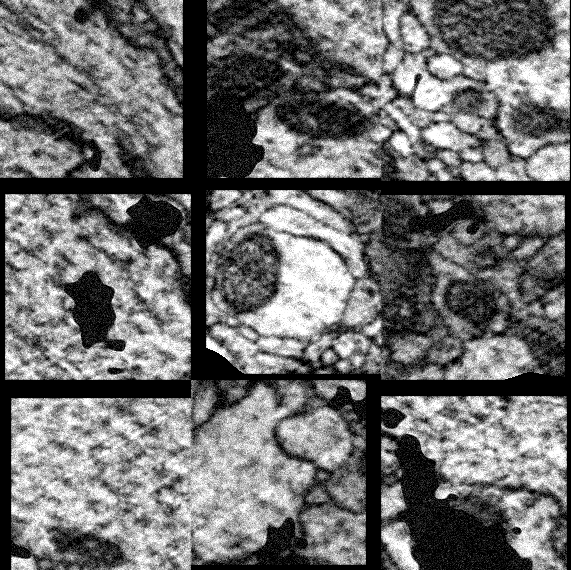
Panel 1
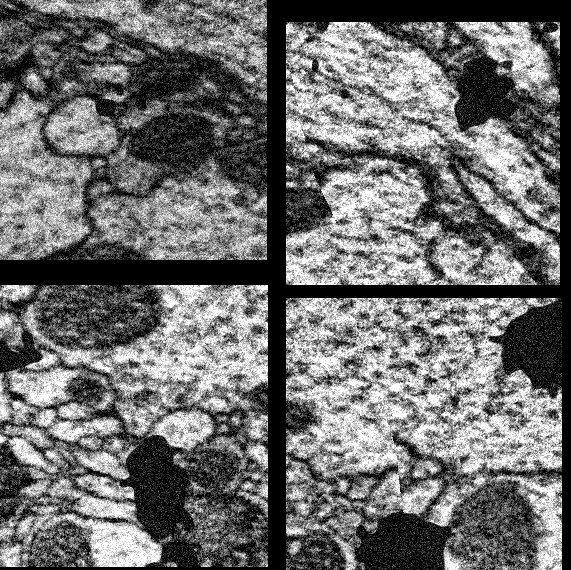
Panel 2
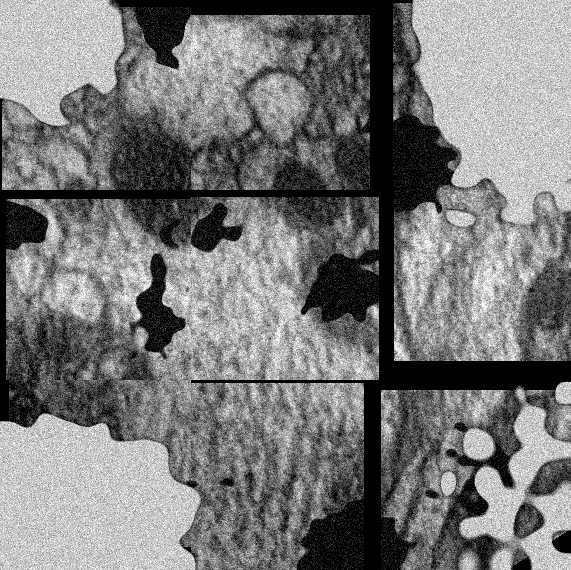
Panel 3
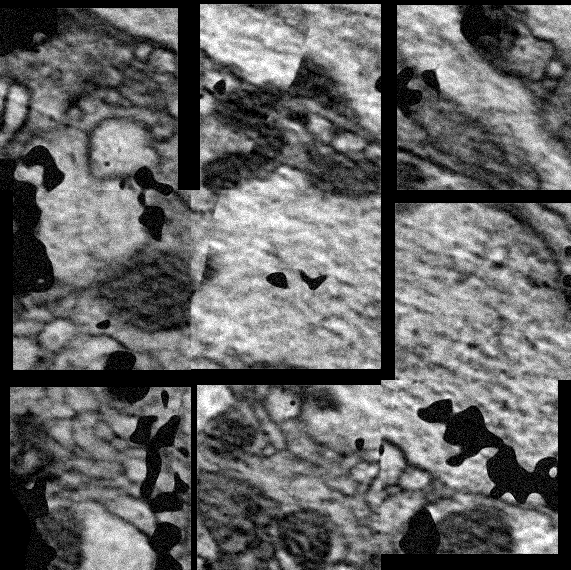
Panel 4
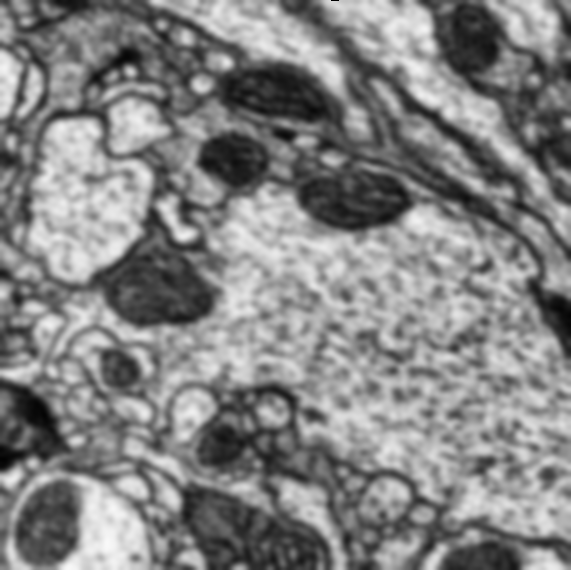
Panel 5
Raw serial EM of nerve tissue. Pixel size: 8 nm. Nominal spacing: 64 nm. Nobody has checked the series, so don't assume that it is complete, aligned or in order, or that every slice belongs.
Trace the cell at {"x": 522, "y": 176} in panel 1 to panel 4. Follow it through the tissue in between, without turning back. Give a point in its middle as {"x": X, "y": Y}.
{"x": 139, "y": 470}

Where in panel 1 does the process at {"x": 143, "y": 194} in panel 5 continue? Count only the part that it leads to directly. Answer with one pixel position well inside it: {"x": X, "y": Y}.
{"x": 239, "y": 492}

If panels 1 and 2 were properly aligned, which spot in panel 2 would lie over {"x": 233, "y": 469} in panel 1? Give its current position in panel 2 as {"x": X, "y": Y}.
{"x": 7, "y": 173}

